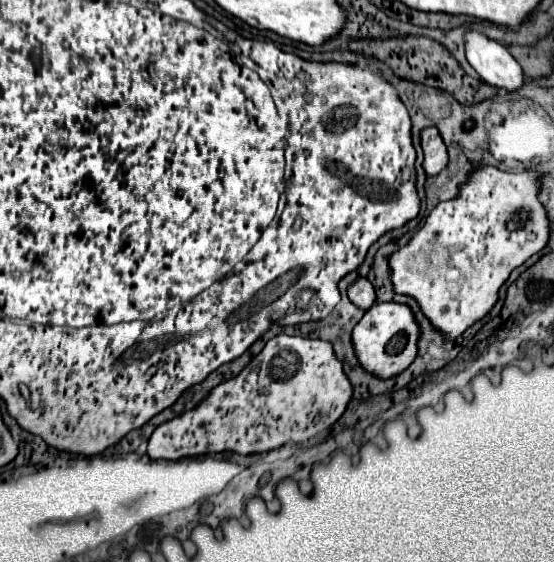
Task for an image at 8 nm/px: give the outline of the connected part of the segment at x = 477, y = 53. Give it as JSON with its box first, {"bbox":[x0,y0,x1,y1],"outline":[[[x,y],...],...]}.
{"bbox":[465,31,525,93],"outline":[[[475,31],[467,33],[465,39],[467,61],[485,83],[499,89],[507,89],[511,93],[523,87],[525,73],[505,45],[491,41],[489,37]]]}

